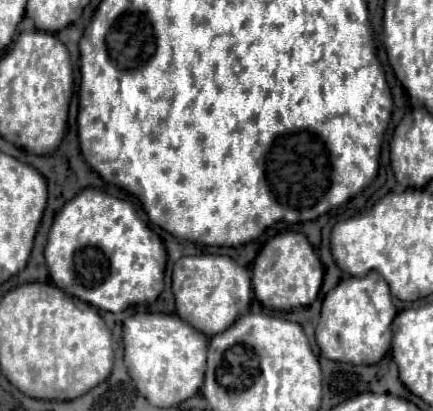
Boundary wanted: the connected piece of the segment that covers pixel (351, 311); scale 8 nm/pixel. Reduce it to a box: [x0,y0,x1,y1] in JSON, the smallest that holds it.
[315,272,397,364]

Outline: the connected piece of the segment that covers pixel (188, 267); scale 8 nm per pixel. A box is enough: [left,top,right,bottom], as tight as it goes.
[173,256,253,336]

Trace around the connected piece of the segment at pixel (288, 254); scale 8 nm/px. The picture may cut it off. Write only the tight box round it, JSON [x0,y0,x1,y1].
[253,232,323,310]

